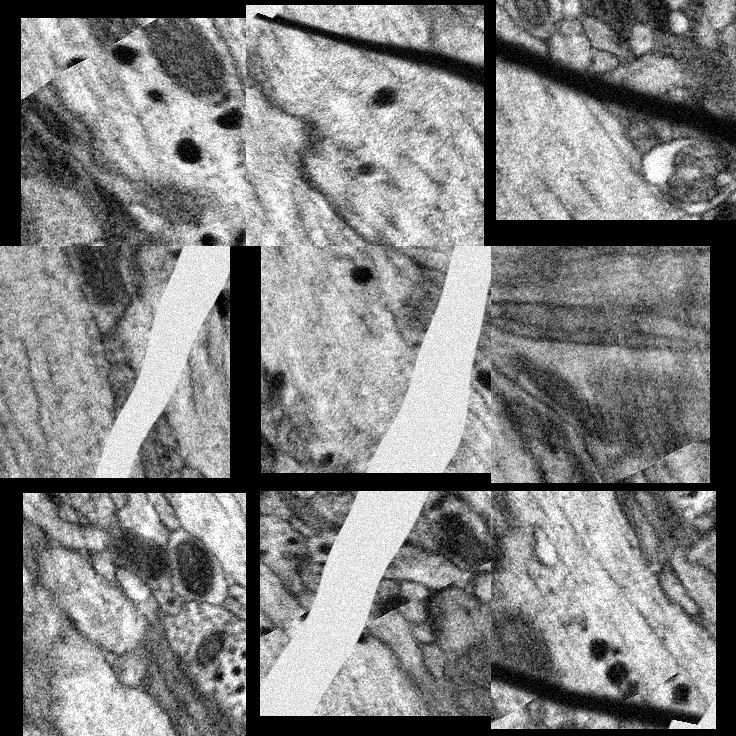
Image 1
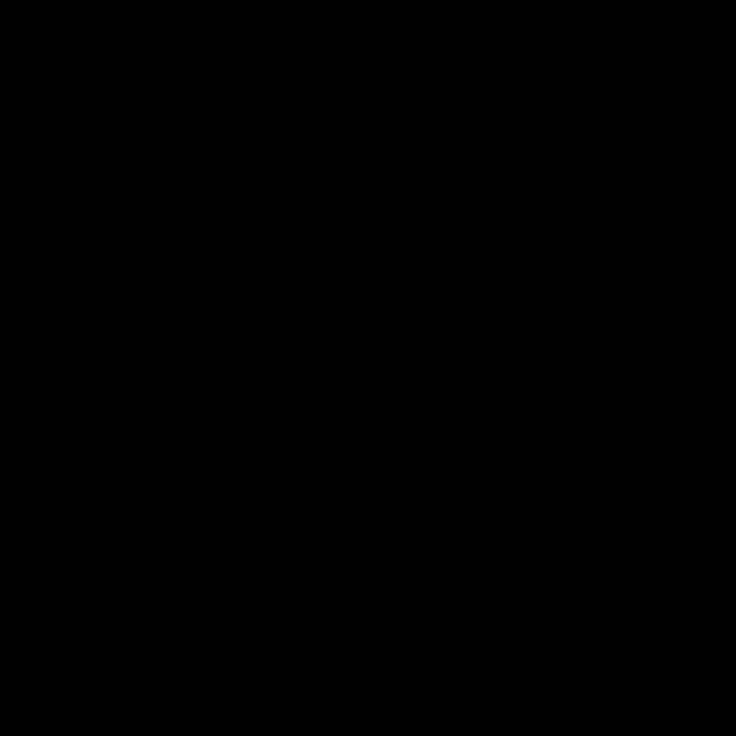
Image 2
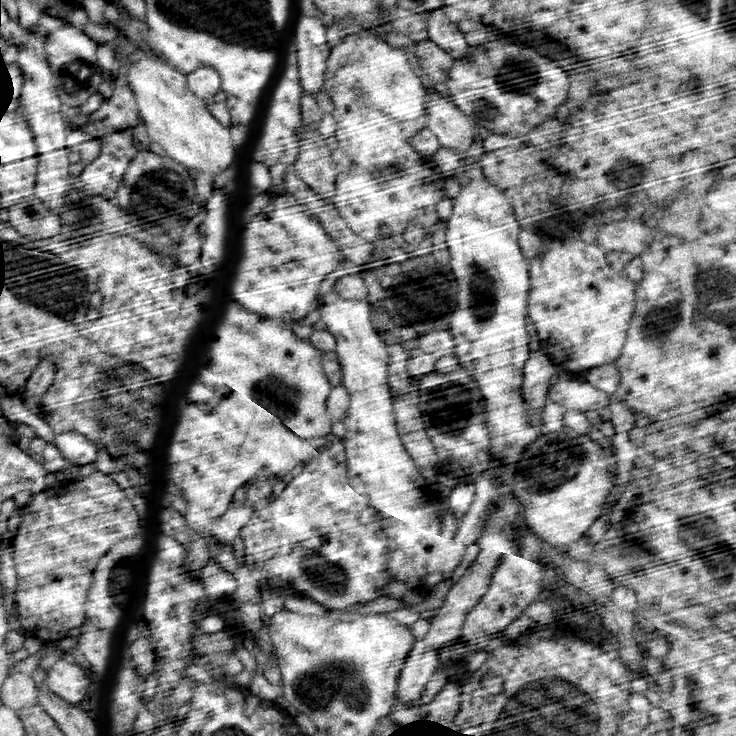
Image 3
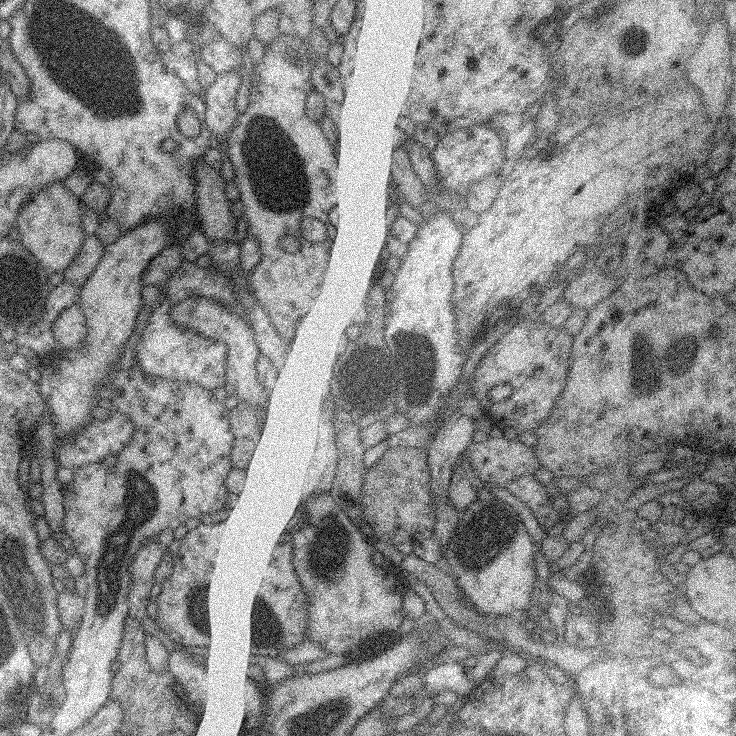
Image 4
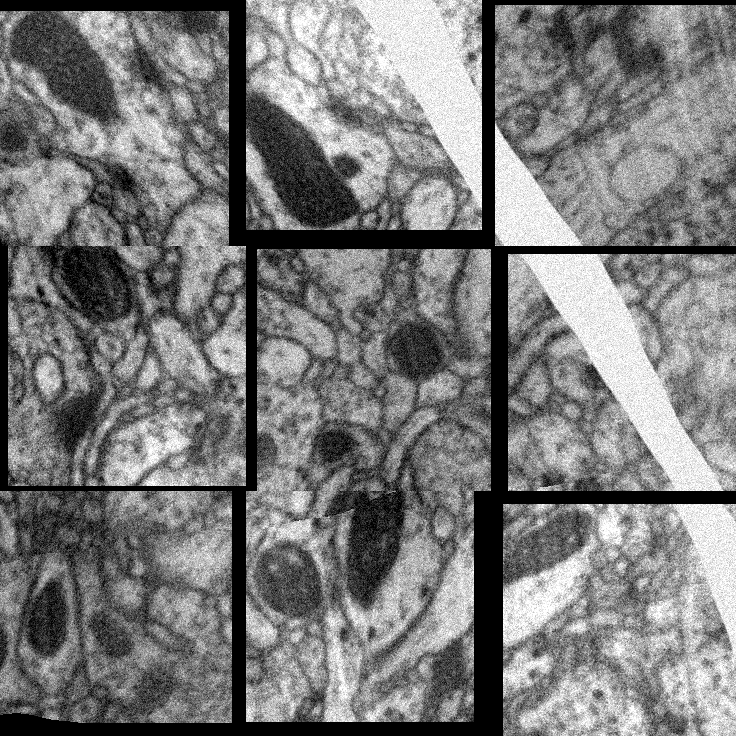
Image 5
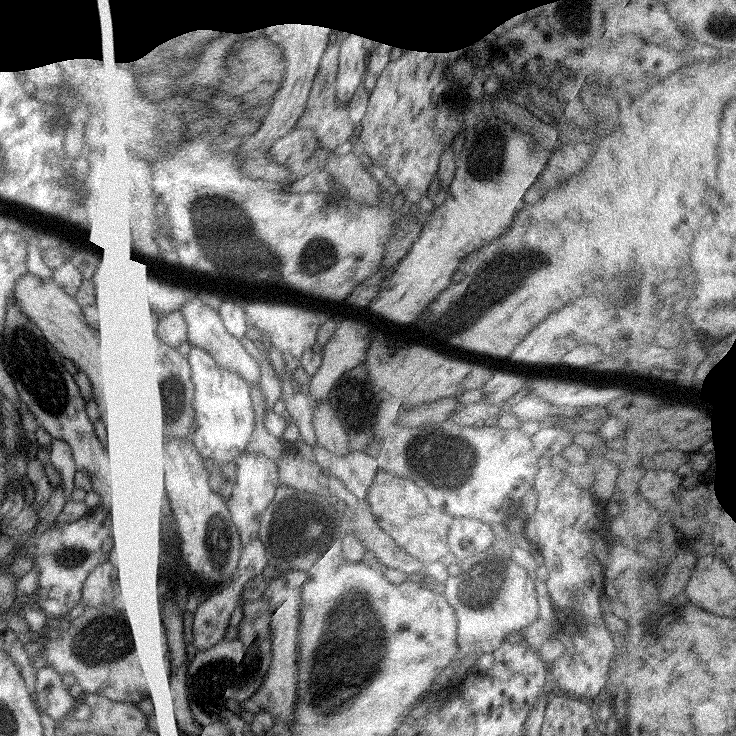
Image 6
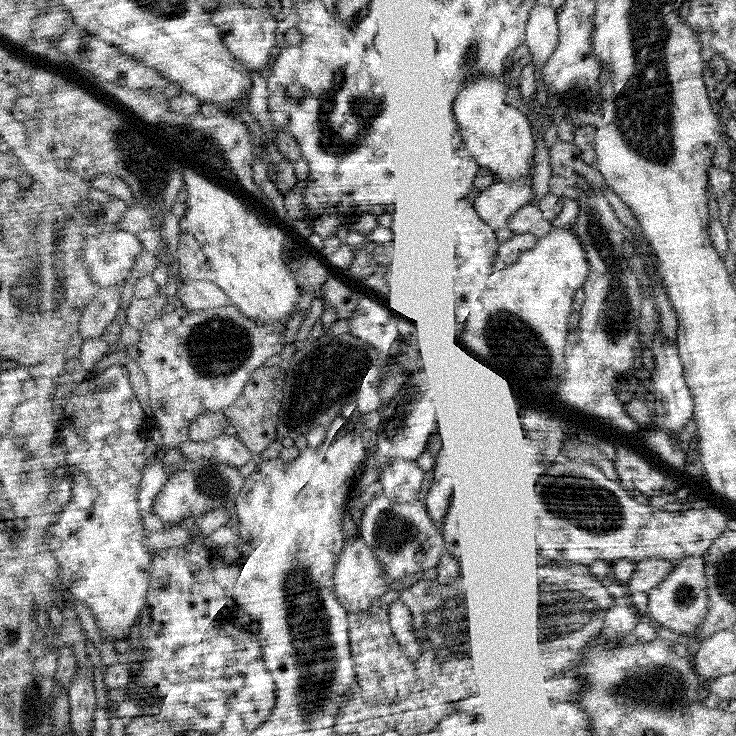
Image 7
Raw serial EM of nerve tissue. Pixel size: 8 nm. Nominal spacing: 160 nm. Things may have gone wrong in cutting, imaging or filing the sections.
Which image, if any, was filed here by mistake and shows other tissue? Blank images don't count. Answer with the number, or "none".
1

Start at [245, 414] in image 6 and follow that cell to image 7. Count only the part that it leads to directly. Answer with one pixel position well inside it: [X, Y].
[469, 270]

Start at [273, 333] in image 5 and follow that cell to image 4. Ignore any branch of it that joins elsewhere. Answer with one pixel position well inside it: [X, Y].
[207, 319]

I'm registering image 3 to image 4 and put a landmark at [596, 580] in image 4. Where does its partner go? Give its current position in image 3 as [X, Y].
[647, 527]

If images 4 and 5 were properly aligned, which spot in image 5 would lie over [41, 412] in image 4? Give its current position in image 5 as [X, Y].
[112, 410]

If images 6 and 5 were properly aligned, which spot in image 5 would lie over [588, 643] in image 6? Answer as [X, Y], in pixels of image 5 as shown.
[633, 640]

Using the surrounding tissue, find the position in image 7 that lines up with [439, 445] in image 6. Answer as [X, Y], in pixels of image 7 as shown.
[217, 330]

